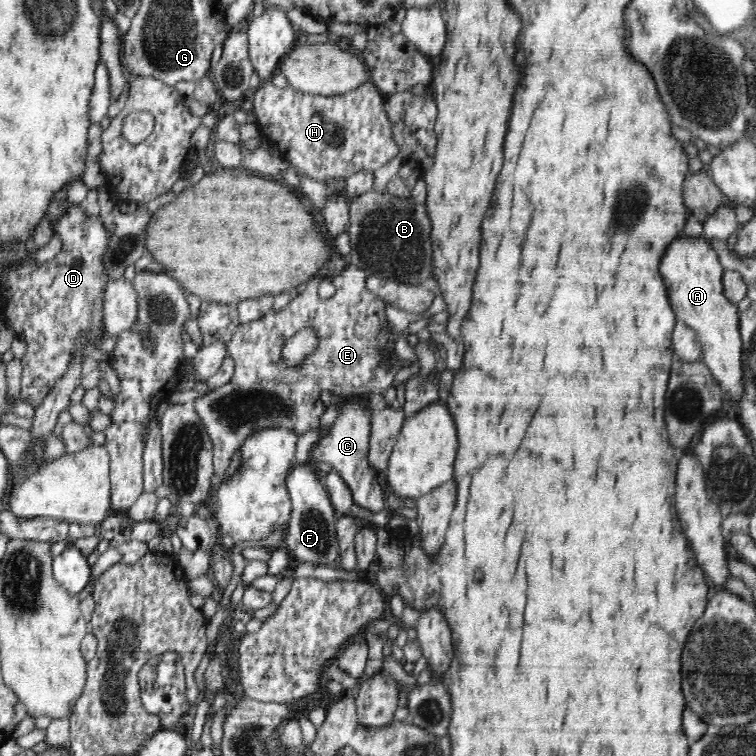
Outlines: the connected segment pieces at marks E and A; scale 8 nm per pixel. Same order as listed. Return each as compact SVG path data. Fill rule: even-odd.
M347 265L340 274L334 276L336 294L332 298L317 296L317 283L308 284L307 289L293 298L284 308L276 312L274 308L259 318L258 321L240 323L233 332L227 350L235 362L235 371L227 383L216 387L214 392L196 398L195 411L206 427L213 444L213 472L220 477L236 454L240 454L241 446L248 437L264 429L288 429L298 437L312 430L320 430L320 418L328 414L328 405L323 402L322 394L330 393L333 400L359 397L369 392L382 392L391 386L398 371L410 365L395 353L398 332L386 318L385 302L366 288L368 275L355 267ZM313 330L317 334L317 346L300 363L287 362L283 350L298 332Z
M680 236L668 245L660 262L660 274L667 283L668 300L678 321L688 325L700 341L702 362L736 404L746 393L743 369L743 342L740 337L738 305L724 295L723 266L708 239L704 236Z

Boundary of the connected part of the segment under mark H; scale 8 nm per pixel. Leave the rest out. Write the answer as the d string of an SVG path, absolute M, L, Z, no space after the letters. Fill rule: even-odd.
M270 81L262 83L258 89L249 94L254 104L256 124L260 135L280 151L280 158L288 161L298 176L306 175L317 181L325 182L332 177L348 178L358 171L378 170L390 162L400 150L394 143L394 135L386 110L383 109L383 96L377 87L369 81L352 93L330 97L305 94L303 91L286 88L276 88Z

